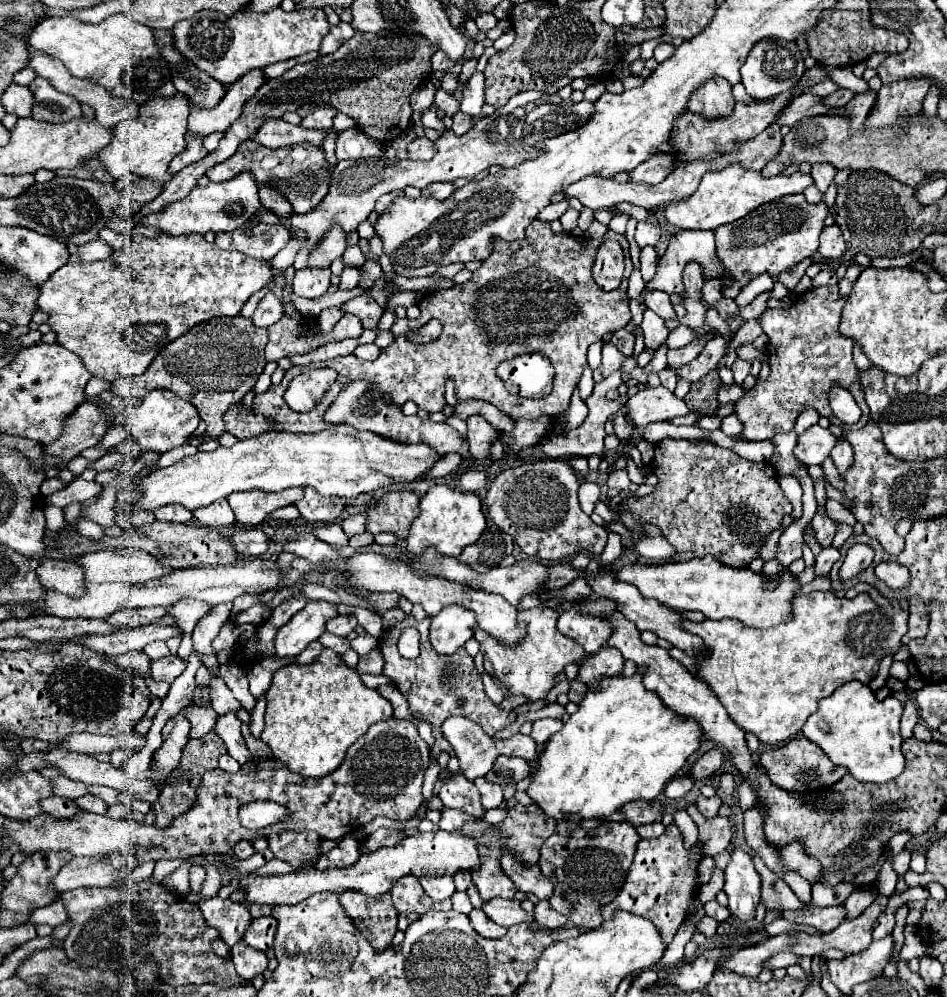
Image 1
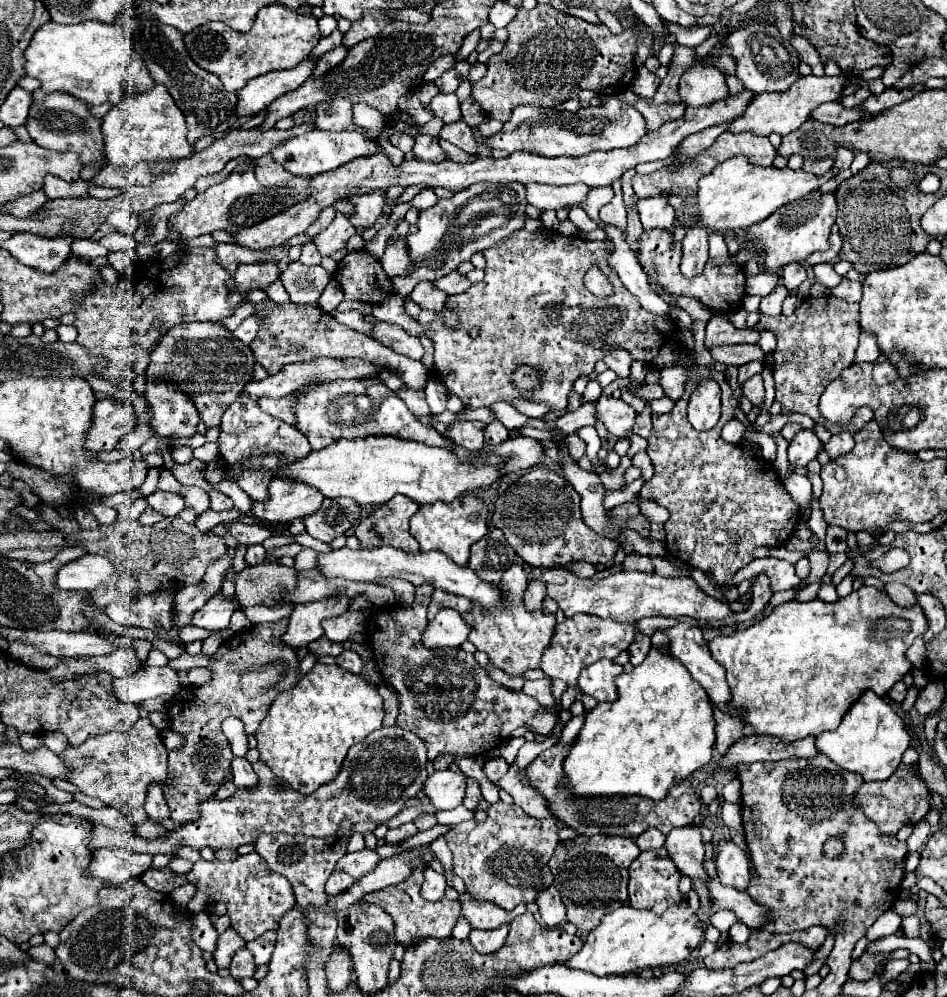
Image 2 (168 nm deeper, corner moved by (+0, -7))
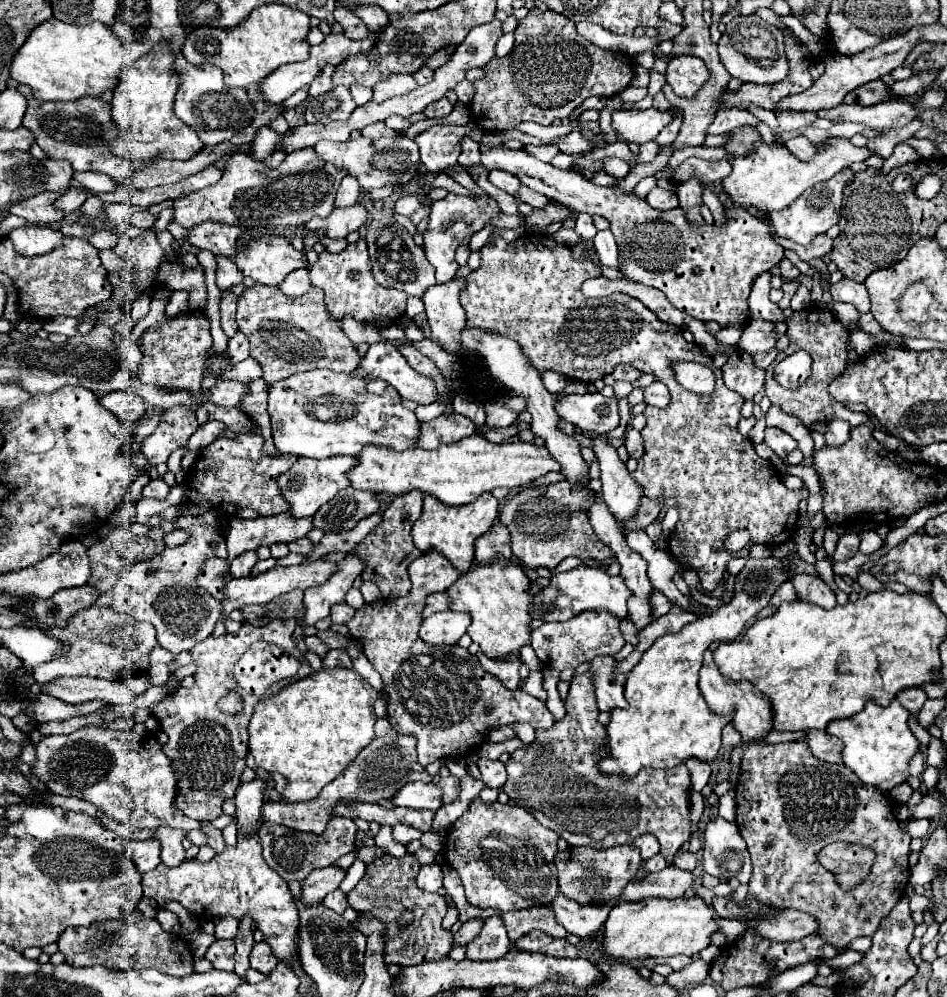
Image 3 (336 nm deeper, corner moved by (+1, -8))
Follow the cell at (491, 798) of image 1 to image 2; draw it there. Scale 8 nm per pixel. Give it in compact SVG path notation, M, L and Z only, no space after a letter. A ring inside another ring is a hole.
M468 778L468 780L466 780L466 792L464 792L462 804L464 804L468 810L474 810L480 800L482 800L482 792L480 792L478 782L472 780L472 778Z

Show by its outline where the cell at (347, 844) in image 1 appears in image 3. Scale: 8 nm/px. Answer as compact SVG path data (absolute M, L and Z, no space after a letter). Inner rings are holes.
M335 889L333 893L329 893L329 895L323 899L323 905L329 907L329 909L333 909L335 913L343 913L345 907L347 907L347 897L345 897L345 893L343 893L341 889Z

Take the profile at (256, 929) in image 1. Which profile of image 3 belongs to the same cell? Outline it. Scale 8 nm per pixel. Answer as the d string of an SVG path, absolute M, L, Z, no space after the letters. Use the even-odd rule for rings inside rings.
M259 941L253 945L253 951L251 951L251 967L261 971L261 973L269 973L275 965L277 965L277 957L273 955L273 951L269 949L269 943L265 941Z

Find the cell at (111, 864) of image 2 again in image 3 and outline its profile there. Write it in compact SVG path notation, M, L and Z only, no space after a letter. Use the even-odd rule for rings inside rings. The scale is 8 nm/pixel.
M147 839L147 841L125 841L125 847L127 847L129 857L137 865L139 873L151 871L151 869L155 869L161 863L161 859L159 859L161 849L159 849L159 841L155 841L155 839Z

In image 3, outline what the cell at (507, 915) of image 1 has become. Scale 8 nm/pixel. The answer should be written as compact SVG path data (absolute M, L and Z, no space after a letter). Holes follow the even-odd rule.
M469 919L461 925L461 929L453 935L453 945L467 945L477 933L483 929L483 919Z

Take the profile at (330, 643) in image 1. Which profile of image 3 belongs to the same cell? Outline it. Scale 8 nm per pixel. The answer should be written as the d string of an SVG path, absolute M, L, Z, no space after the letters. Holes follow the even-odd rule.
M313 635L313 637L305 637L305 645L307 645L309 651L317 653L321 659L323 659L323 657L327 655L327 651L329 651L327 643L325 643L321 637L317 637L317 635Z

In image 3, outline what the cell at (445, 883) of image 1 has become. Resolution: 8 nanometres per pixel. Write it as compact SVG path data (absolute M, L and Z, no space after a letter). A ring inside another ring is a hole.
M437 863L421 867L421 871L417 875L417 887L419 889L435 893L437 889L441 889L441 885L443 885L443 873L441 873L441 867Z

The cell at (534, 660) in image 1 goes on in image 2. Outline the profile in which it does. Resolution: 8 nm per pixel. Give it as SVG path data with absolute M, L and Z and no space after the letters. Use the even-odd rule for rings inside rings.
M512 564L504 576L500 578L498 586L500 590L504 592L504 600L498 602L496 606L482 606L480 602L474 602L474 610L470 610L472 614L472 630L468 634L468 640L482 652L488 654L490 662L512 674L512 676L522 676L526 668L540 668L540 658L542 658L542 652L548 648L550 644L550 638L552 638L552 630L554 630L554 614L546 612L544 608L538 608L534 612L526 610L524 606L524 590L526 590L526 584L528 584L528 574L522 566L518 564ZM516 576L516 578L514 578ZM510 580L514 580L518 586L518 594L512 596L510 592Z

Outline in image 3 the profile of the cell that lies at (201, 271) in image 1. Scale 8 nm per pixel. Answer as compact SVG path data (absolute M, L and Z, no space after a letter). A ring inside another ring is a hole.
M279 235L253 239L237 255L239 271L263 285L279 285L293 269L307 267L303 253Z

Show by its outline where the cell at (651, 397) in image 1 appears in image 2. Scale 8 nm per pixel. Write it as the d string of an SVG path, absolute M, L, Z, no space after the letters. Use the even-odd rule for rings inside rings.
M600 396L594 404L596 404L596 418L606 426L606 430L612 436L624 438L630 434L636 418L632 406L614 396Z

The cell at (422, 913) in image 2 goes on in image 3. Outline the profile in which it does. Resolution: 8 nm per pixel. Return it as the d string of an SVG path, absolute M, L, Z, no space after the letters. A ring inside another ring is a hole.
M407 853L405 857L399 857L399 859L391 857L391 855L383 855L383 857L379 857L373 863L367 865L365 877L347 895L347 901L349 901L349 905L355 911L371 915L371 917L377 917L377 919L381 919L387 925L387 929L385 929L385 961L387 963L397 963L397 965L407 967L407 965L419 965L421 961L437 961L437 959L443 959L453 947L453 933L443 929L443 925L441 925L441 921L447 915L447 903L445 903L445 899L439 893L425 893L425 891L417 889L415 877L417 877L419 869L421 869L421 865L419 865L415 855ZM405 911L413 911L413 923L409 923L405 929L401 929L397 919Z

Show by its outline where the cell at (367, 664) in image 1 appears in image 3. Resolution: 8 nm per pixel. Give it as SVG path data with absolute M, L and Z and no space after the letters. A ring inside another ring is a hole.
M331 649L325 657L323 657L323 667L343 667L343 669L351 669L353 661L347 655L345 649Z

